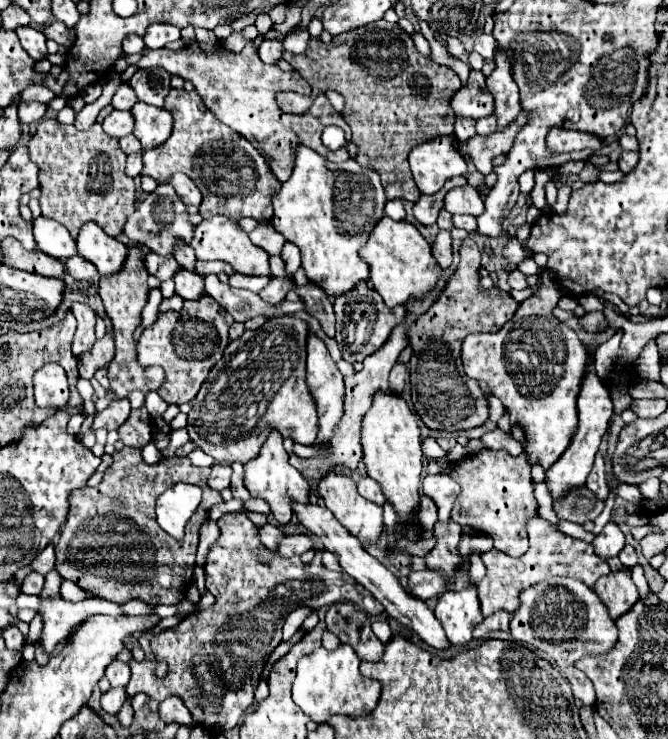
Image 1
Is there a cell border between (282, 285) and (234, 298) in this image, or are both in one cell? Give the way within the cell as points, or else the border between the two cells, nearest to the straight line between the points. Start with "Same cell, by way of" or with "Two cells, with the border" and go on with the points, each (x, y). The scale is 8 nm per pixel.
Two cells, with the border (258, 293), (258, 295), (266, 303), (272, 305), (280, 305), (280, 303), (283, 303), (286, 300)

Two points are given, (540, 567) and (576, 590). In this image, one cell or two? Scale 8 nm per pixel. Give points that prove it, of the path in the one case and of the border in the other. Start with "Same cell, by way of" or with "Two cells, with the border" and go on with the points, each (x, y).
Two cells, with the border (511, 613), (518, 608), (519, 594), (526, 587), (531, 587), (552, 577), (570, 576), (592, 587)

